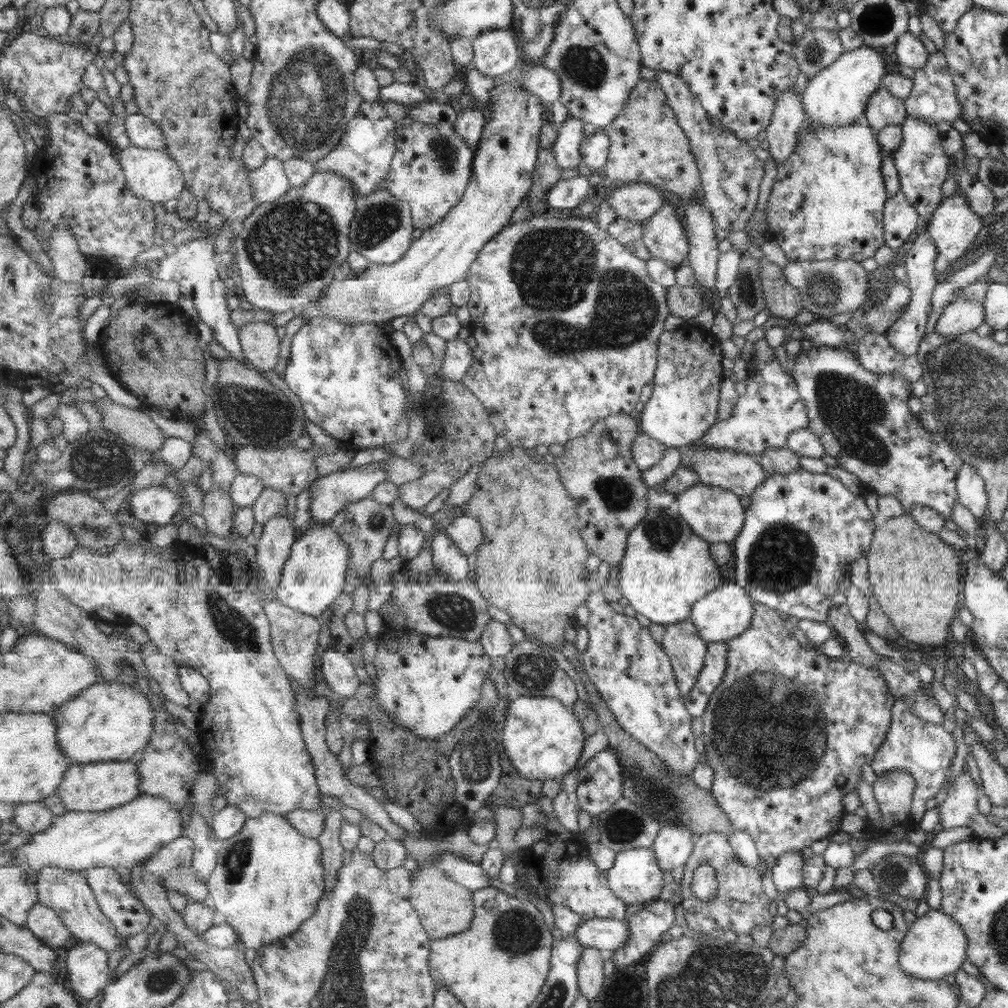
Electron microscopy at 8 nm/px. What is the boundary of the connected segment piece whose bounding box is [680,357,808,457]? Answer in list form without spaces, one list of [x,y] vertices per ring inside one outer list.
[[[775,357],[769,362],[749,362],[746,364],[748,376],[745,393],[739,395],[733,412],[727,420],[718,420],[691,446],[681,448],[687,452],[689,448],[713,448],[713,450],[731,450],[747,456],[761,456],[767,448],[785,447],[786,436],[797,429],[805,429],[808,423],[804,402],[797,394],[792,376],[783,373]]]

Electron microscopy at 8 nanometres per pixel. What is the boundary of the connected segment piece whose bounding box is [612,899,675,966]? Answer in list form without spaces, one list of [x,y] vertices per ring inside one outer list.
[[[655,899],[645,903],[642,910],[637,911],[628,920],[629,931],[631,931],[631,939],[628,943],[617,950],[612,951],[612,958],[615,966],[629,966],[635,962],[639,962],[643,957],[649,954],[661,943],[663,932],[669,932],[675,924],[675,906],[671,902]]]

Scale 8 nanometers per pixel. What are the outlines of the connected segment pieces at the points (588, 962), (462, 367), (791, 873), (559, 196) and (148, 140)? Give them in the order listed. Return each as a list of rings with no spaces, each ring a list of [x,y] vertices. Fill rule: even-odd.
[[[584,947],[578,964],[578,983],[580,994],[588,996],[592,1003],[599,998],[599,992],[605,982],[605,960],[598,948]]]
[[[458,337],[448,341],[446,355],[441,362],[441,369],[438,375],[441,374],[448,380],[463,380],[471,365],[474,364],[474,349],[469,347],[469,344]]]
[[[784,852],[778,856],[776,863],[770,867],[771,880],[782,898],[792,890],[803,888],[802,858],[799,852]]]
[[[579,176],[561,180],[547,195],[548,204],[555,209],[576,211],[577,206],[585,203],[589,193],[593,192],[587,177]]]
[[[137,112],[126,115],[126,125],[127,134],[135,146],[155,150],[166,148],[165,135],[152,118]]]

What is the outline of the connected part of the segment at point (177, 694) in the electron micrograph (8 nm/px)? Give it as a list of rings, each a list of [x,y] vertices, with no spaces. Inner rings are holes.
[[[151,640],[143,643],[141,654],[148,672],[159,685],[164,697],[183,707],[189,706],[193,699],[182,686],[181,670],[180,666],[176,664],[176,660],[163,654],[163,651],[159,651]]]

